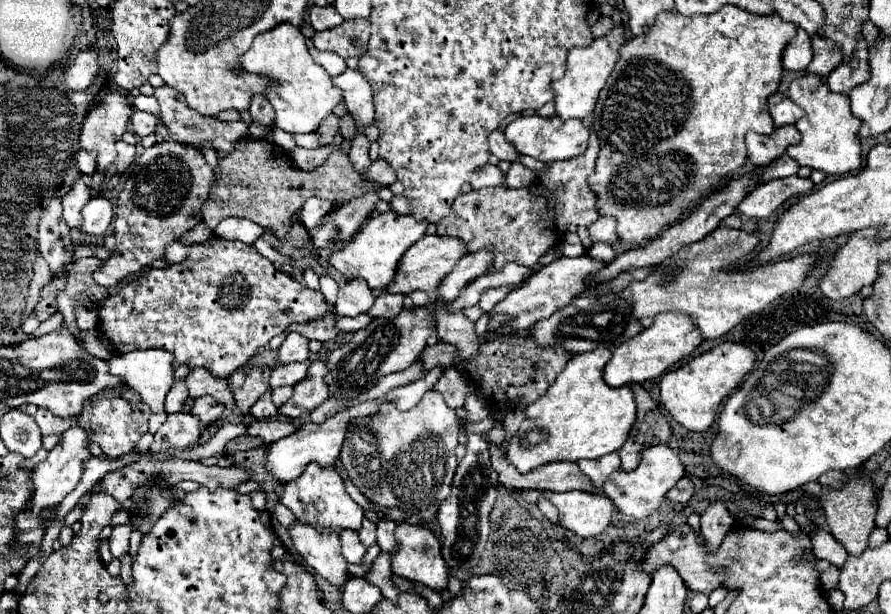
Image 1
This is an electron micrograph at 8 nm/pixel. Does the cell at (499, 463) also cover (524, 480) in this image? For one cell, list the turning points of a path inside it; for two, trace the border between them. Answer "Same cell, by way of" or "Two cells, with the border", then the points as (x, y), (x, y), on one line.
Same cell, by way of (523, 480)

